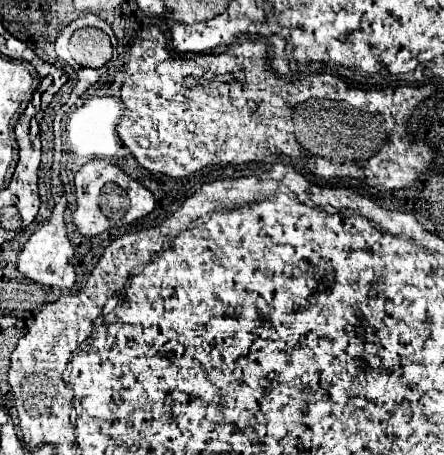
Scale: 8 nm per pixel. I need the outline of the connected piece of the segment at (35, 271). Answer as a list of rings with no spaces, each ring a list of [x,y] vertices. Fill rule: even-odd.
[[[65,201],[55,203],[49,221],[29,237],[23,251],[19,253],[19,261],[17,261],[17,267],[25,277],[29,277],[31,281],[35,281],[39,285],[57,287],[61,291],[71,289],[75,283],[75,269],[71,263],[73,249],[71,249],[71,243],[69,243],[67,231],[65,231],[65,205],[67,205]]]

